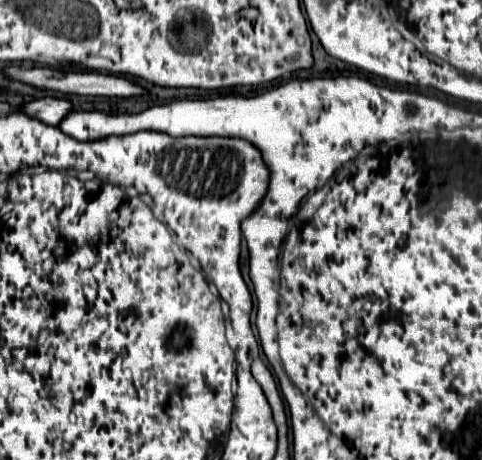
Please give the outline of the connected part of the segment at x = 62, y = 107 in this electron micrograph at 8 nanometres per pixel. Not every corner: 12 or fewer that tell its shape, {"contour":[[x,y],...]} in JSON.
{"contour":[[42,97],[22,111],[46,125],[58,125],[72,111],[68,99]]}

